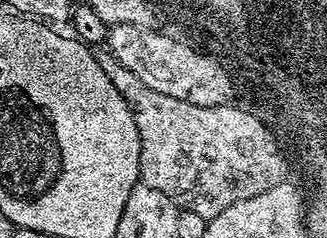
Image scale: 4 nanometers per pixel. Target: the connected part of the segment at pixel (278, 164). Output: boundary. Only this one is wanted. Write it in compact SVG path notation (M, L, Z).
M155 91L149 97L123 98L133 115L133 119L137 123L137 135L141 139L141 159L139 160L140 182L149 187L153 187L157 191L161 191L161 195L169 195L169 199L174 205L179 206L180 209L197 211L197 215L210 219L221 215L221 211L225 211L225 207L233 207L233 203L237 203L241 199L249 199L253 195L261 195L265 191L272 189L274 185L280 184L286 178L283 176L287 173L287 161L283 158L283 153L279 150L278 143L275 142L277 140L276 134L268 128L268 124L264 121L264 118L256 115L250 108L238 109L240 106L235 103L203 107L197 103L189 103L185 99L177 99Z

